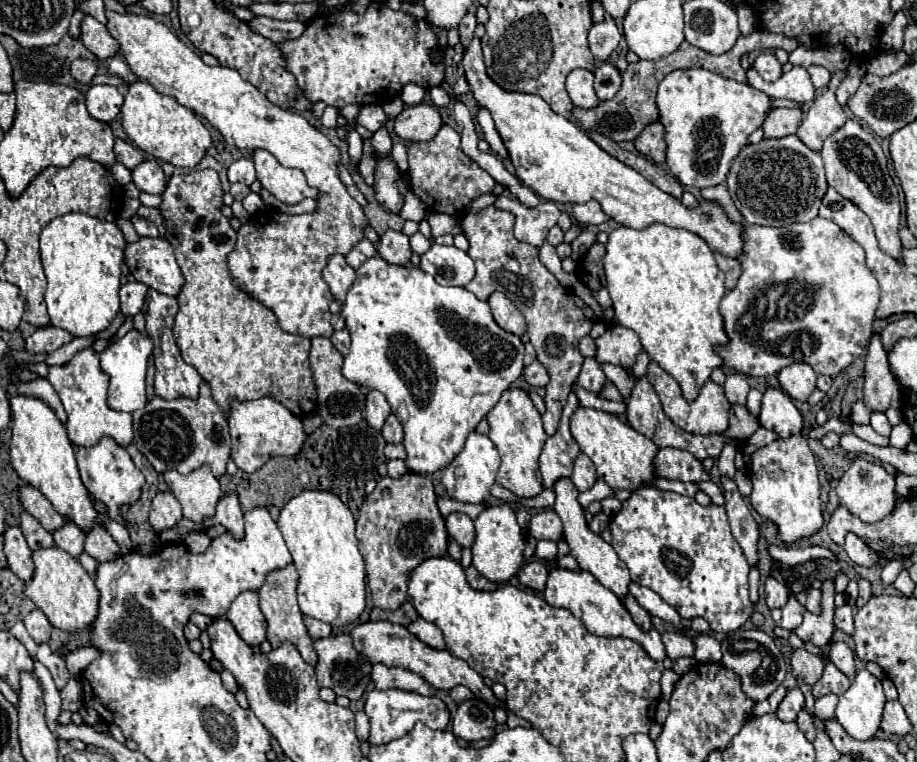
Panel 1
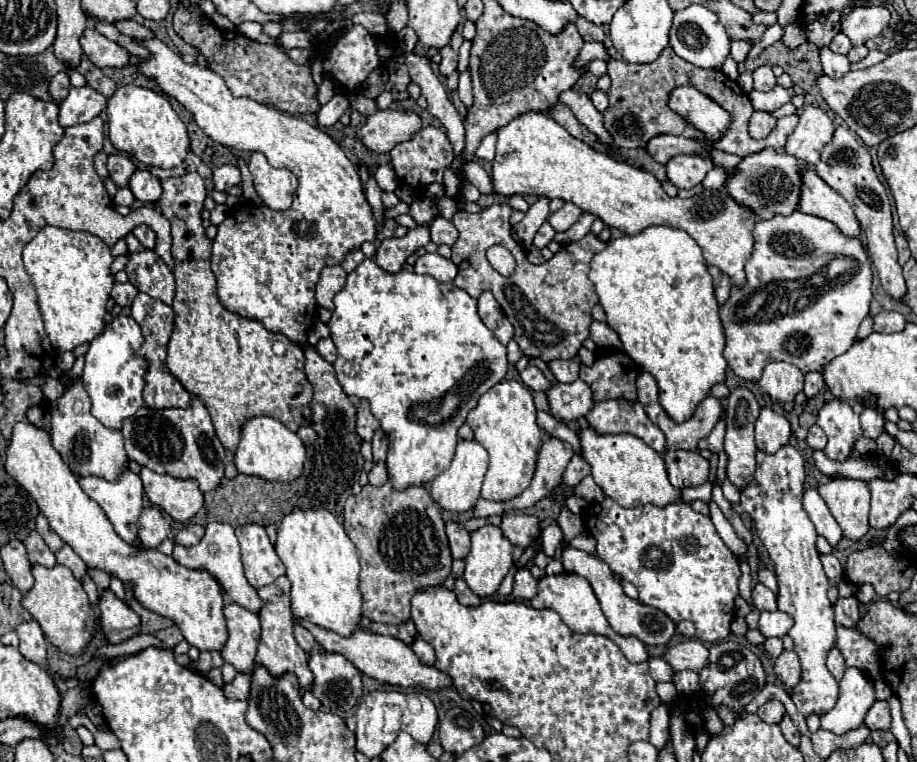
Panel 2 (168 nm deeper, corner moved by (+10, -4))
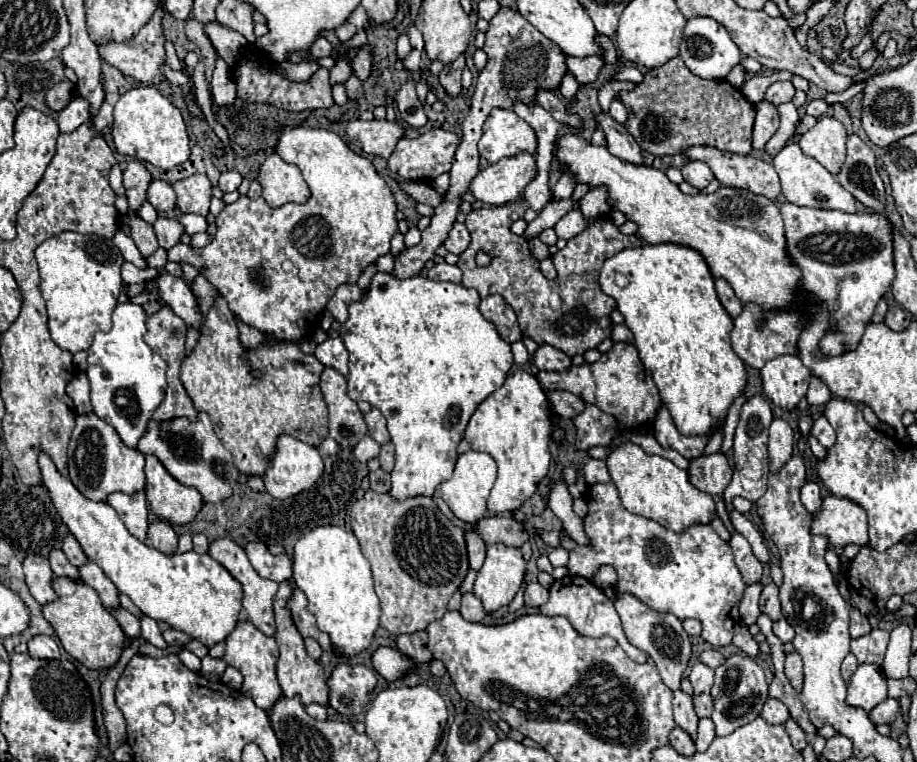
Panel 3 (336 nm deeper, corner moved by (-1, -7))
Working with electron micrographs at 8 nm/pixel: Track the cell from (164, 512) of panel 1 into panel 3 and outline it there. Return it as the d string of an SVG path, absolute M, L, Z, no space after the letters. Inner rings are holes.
M156 520L148 526L148 534L144 540L146 546L160 550L162 554L174 554L178 546L178 534L172 530L172 526L164 520Z

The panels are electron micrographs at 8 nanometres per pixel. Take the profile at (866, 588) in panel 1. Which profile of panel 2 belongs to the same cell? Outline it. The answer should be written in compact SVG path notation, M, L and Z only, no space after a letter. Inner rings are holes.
M839 597L835 603L835 623L841 627L855 627L859 623L859 603L855 597Z

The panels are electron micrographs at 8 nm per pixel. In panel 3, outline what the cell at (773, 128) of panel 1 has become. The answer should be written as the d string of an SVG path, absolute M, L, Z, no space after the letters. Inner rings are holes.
M762 100L760 104L756 104L756 122L754 122L754 142L752 146L756 150L762 150L766 146L766 142L776 134L780 126L780 116L774 104Z

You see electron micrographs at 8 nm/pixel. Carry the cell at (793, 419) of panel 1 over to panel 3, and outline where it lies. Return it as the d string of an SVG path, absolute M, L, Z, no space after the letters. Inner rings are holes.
M774 418L770 424L770 440L768 440L768 454L770 454L770 472L778 472L792 456L794 448L794 432L784 418Z

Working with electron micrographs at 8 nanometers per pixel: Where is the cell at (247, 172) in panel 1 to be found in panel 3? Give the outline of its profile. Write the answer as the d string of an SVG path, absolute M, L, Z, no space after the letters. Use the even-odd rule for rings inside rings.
M224 172L222 176L220 176L220 182L218 182L218 188L222 190L222 192L234 192L234 190L238 190L238 186L242 184L242 174L240 172Z

